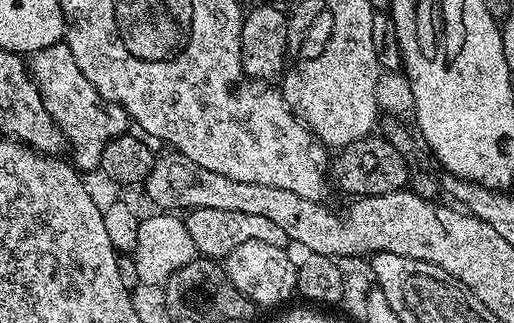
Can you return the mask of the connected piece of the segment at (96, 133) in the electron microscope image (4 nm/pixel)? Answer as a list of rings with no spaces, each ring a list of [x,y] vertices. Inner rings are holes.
[[[67,42],[54,43],[45,49],[34,52],[29,59],[29,70],[32,79],[39,87],[41,101],[48,110],[49,117],[59,127],[71,149],[70,158],[80,172],[100,170],[101,153],[105,153],[105,145],[118,135],[124,134],[129,127],[129,116],[123,108],[109,103],[97,93],[97,89],[81,73],[77,65],[77,57],[73,57],[73,49]]]

